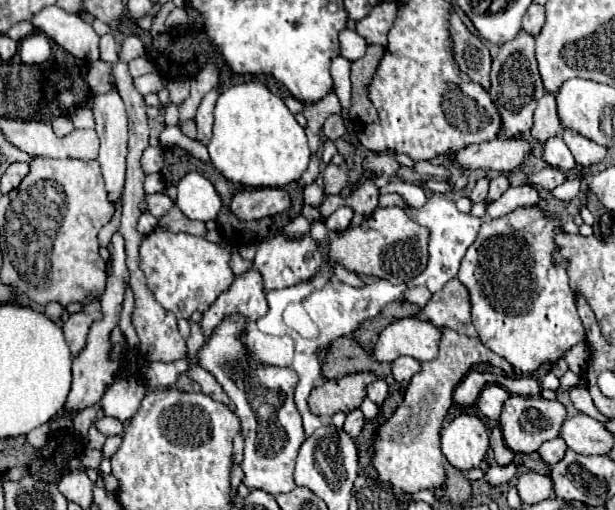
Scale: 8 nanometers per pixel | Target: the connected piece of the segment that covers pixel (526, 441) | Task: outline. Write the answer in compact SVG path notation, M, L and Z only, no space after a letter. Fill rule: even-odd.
M540 394L538 396L528 396L528 398L524 398L524 396L510 396L506 400L502 416L500 416L502 434L504 434L506 444L514 452L522 452L522 454L534 452L534 450L538 450L542 446L542 442L560 436L560 426L562 426L564 420L566 420L566 408L564 408L564 404L560 404L558 400L546 400ZM532 410L538 412L536 420L530 418Z

